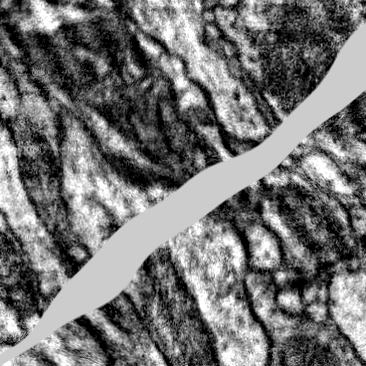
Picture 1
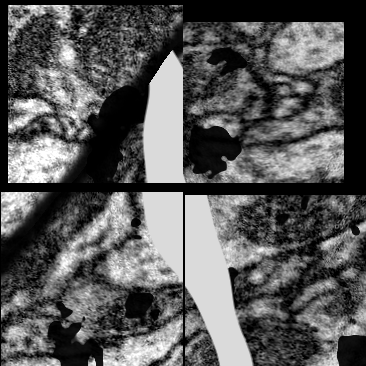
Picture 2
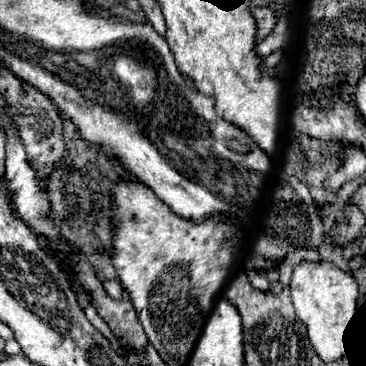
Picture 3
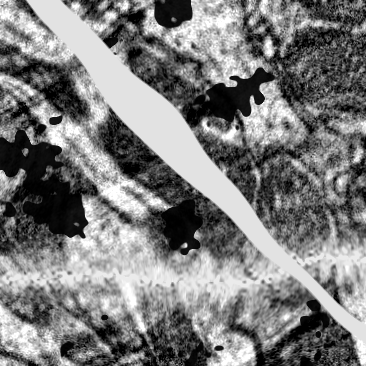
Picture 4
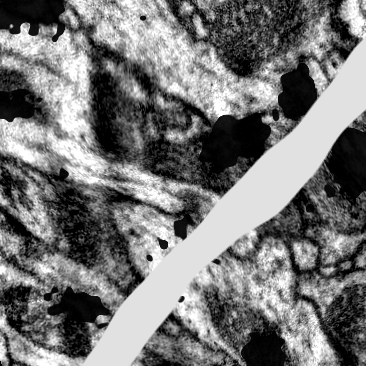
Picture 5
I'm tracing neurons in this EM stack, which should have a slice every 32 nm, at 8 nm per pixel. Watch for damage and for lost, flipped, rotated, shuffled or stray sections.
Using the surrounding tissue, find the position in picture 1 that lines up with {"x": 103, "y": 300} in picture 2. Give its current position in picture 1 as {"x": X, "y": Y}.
{"x": 49, "y": 138}

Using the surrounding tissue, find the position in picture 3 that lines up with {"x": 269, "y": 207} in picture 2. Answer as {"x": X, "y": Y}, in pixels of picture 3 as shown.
{"x": 182, "y": 285}

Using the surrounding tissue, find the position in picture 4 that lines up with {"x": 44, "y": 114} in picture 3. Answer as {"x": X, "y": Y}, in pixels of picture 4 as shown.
{"x": 17, "y": 116}

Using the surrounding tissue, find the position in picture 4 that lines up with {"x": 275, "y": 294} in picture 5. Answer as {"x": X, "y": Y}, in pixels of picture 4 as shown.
{"x": 211, "y": 315}

